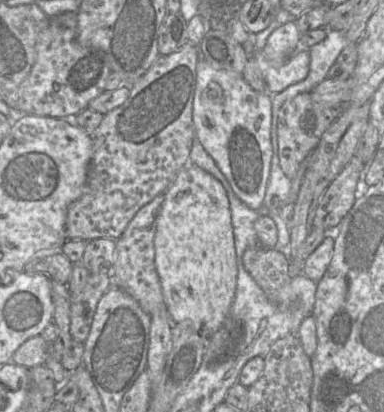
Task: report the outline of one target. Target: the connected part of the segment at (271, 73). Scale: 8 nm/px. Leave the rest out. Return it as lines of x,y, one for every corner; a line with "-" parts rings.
305,48
297,49
286,62
279,66
272,65
262,50
257,50
249,57
256,61
270,95
280,93
290,85
304,80
309,72
310,56
308,49

